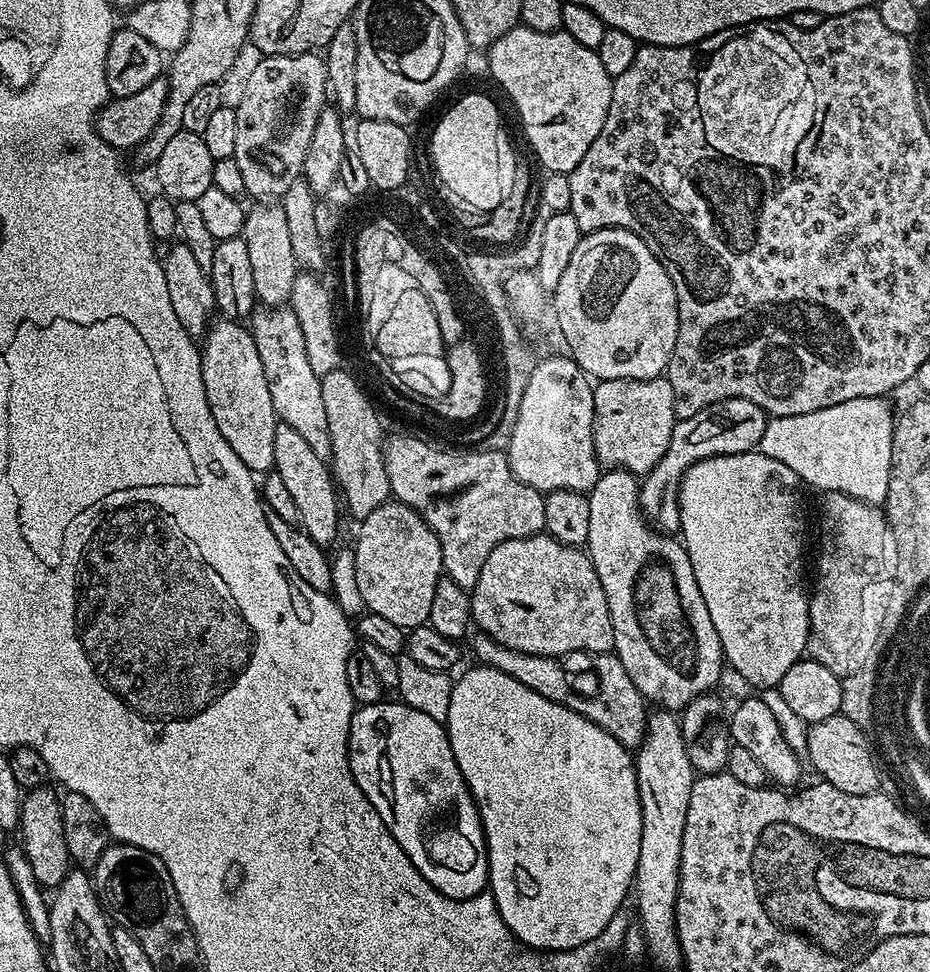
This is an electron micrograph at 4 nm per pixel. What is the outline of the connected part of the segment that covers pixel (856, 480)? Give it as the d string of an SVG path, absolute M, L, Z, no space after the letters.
M879 396L850 398L850 402L838 402L838 406L826 406L826 410L814 410L810 414L773 416L766 430L762 430L758 451L766 454L766 458L782 462L782 466L790 466L790 470L794 470L794 474L805 485L820 488L821 493L841 492L869 505L883 502L888 497L894 423L894 412L888 409L888 402Z

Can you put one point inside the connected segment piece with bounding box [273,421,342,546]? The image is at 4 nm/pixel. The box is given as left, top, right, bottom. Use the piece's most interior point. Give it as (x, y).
(308, 478)

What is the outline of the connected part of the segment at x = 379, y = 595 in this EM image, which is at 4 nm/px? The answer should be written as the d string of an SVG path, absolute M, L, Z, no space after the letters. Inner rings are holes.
M392 498L388 503L378 506L369 516L359 521L360 533L356 536L356 553L352 556L352 576L356 579L356 592L367 611L379 614L394 626L411 630L428 623L430 605L434 603L434 590L442 579L444 563L442 546L430 530L428 523L410 506Z

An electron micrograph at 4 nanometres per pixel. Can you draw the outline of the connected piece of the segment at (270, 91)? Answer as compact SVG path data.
M303 52L293 56L264 56L252 68L252 73L244 80L240 101L234 104L238 118L238 135L234 146L234 156L238 170L242 170L244 191L257 201L280 198L294 178L303 173L306 150L310 150L310 138L314 138L314 126L318 126L320 110L326 100L328 70L323 55Z

